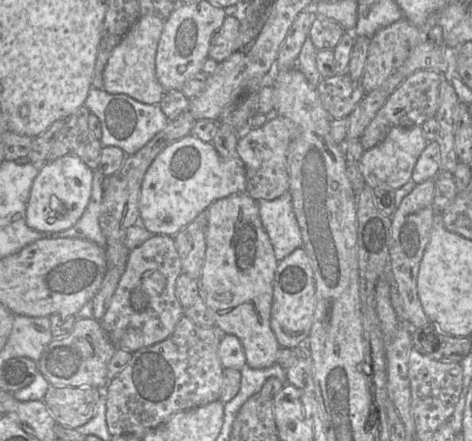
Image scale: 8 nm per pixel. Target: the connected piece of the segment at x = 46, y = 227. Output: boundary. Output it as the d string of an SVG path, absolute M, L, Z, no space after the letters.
M64 155L40 166L26 208L26 224L42 233L56 233L71 228L81 218L91 197L93 170L78 156Z

